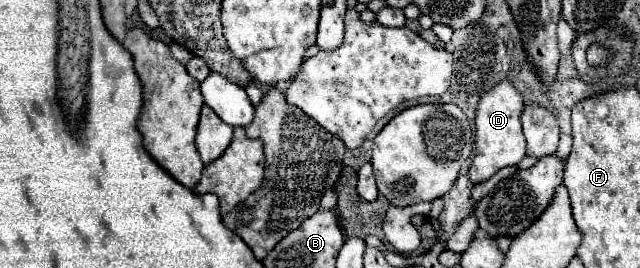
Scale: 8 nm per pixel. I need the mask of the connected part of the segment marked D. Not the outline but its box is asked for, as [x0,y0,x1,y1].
[469,78,525,184]

